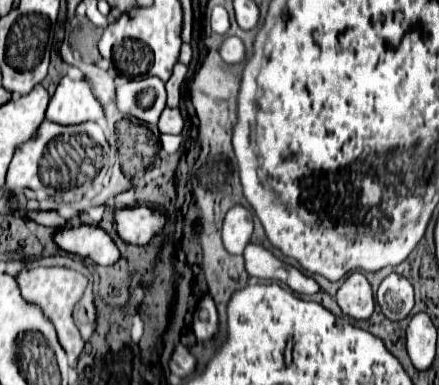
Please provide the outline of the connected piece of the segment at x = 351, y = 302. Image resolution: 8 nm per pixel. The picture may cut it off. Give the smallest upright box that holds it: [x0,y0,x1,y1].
[337,273,375,321]

